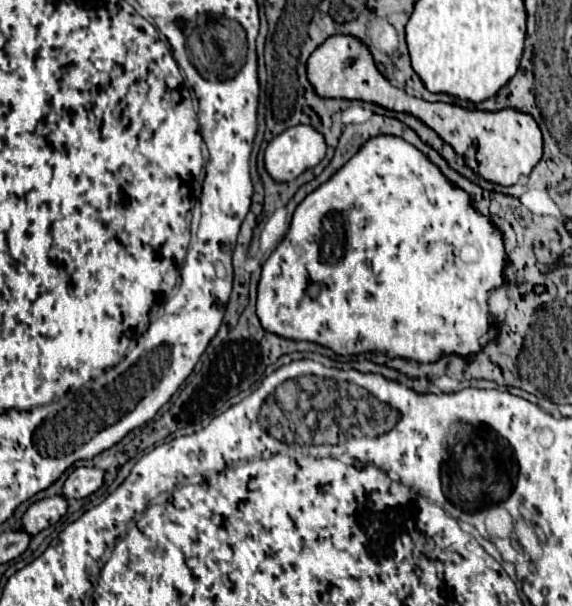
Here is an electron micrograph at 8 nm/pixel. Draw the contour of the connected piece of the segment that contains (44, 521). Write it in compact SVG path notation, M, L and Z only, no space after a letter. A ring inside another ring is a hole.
M51 496L43 498L27 508L27 512L21 518L21 526L31 536L53 526L61 516L67 512L67 498L65 496Z

